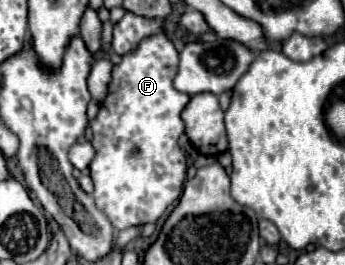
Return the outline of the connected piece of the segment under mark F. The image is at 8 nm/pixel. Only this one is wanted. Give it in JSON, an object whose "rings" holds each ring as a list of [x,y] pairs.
{"rings":[[[162,33],[162,37],[146,37],[134,53],[122,57],[120,65],[112,69],[112,81],[108,85],[108,95],[100,105],[98,117],[92,121],[92,141],[96,147],[96,157],[90,163],[90,177],[94,179],[94,201],[98,209],[108,217],[116,231],[130,225],[156,223],[170,205],[174,205],[182,193],[186,181],[186,155],[178,147],[178,137],[184,133],[180,119],[190,95],[174,87],[174,77],[178,71],[178,51],[172,41]]]}

